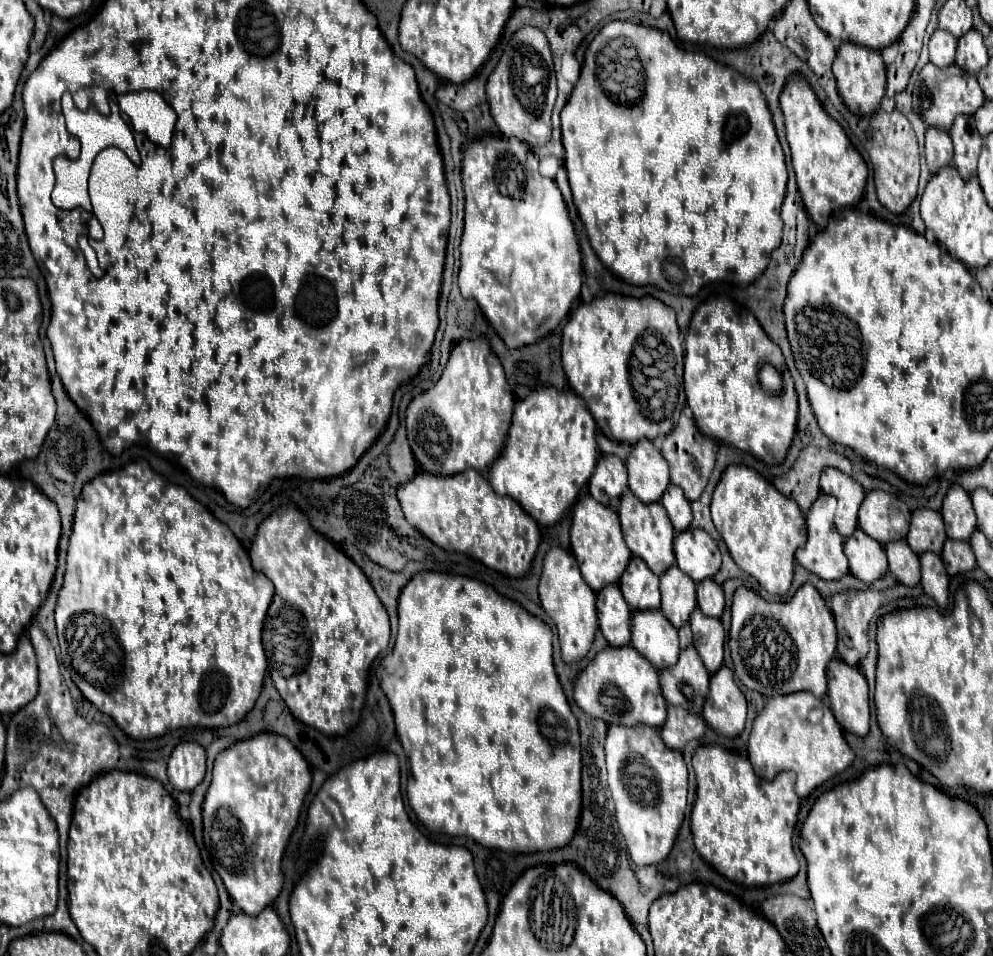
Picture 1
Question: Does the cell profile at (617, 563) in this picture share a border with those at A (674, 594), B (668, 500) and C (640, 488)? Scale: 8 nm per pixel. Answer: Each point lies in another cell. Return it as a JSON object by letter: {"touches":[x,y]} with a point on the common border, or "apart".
{"A":"apart","B":"apart","C":"apart"}

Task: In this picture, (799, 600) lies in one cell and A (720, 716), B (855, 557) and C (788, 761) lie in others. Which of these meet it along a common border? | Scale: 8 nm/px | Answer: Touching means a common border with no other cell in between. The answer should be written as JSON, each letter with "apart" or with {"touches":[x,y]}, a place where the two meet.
{"A":{"touches":[736,678]},"B":"apart","C":{"touches":[796,692]}}

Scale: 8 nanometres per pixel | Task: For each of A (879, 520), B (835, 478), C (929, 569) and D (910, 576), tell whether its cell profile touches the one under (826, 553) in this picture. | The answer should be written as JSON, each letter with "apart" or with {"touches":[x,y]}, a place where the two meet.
{"A":"apart","B":{"touches":[834,514]},"C":"apart","D":"apart"}

